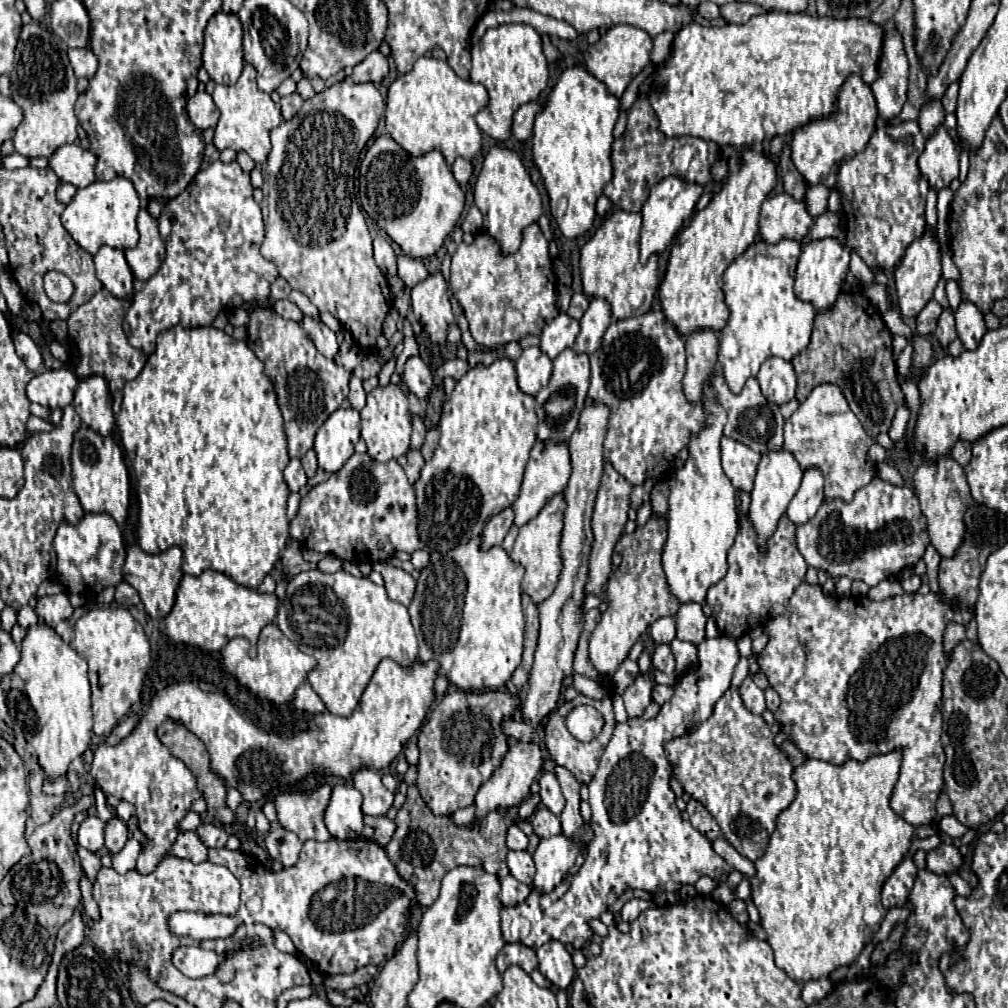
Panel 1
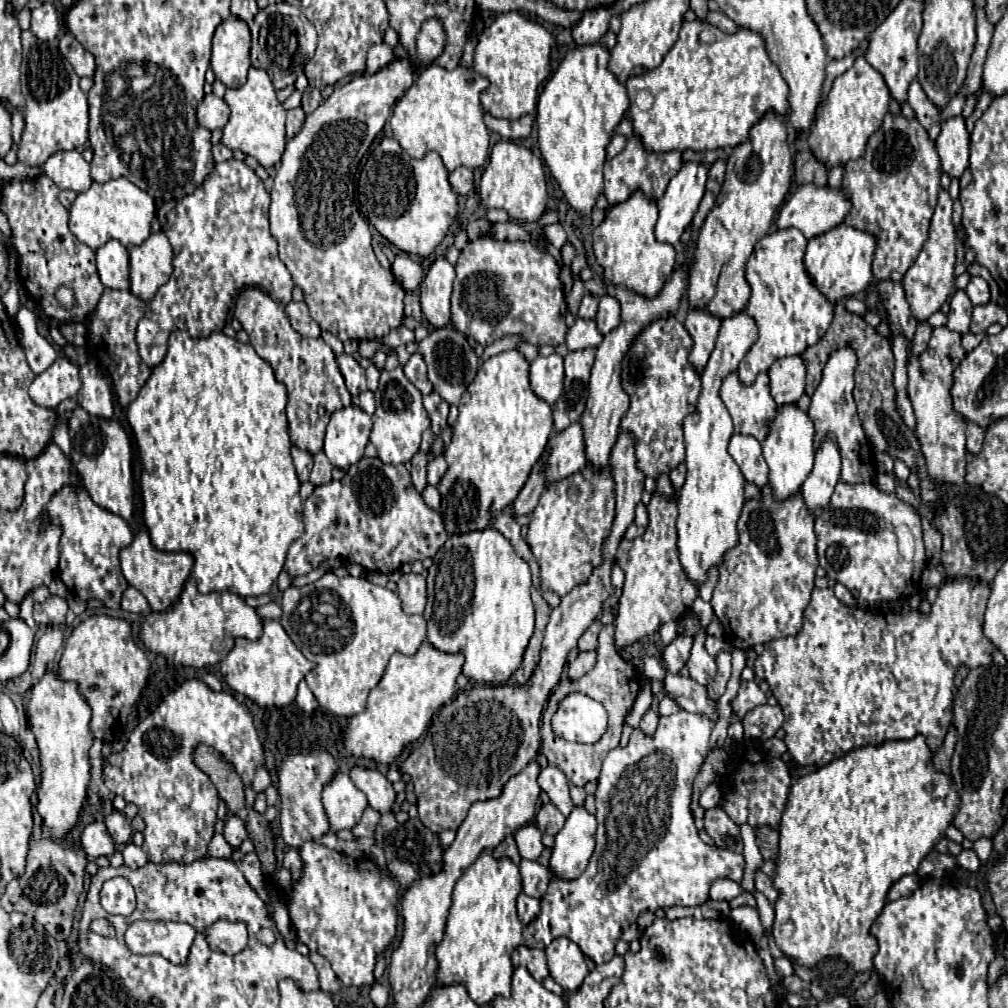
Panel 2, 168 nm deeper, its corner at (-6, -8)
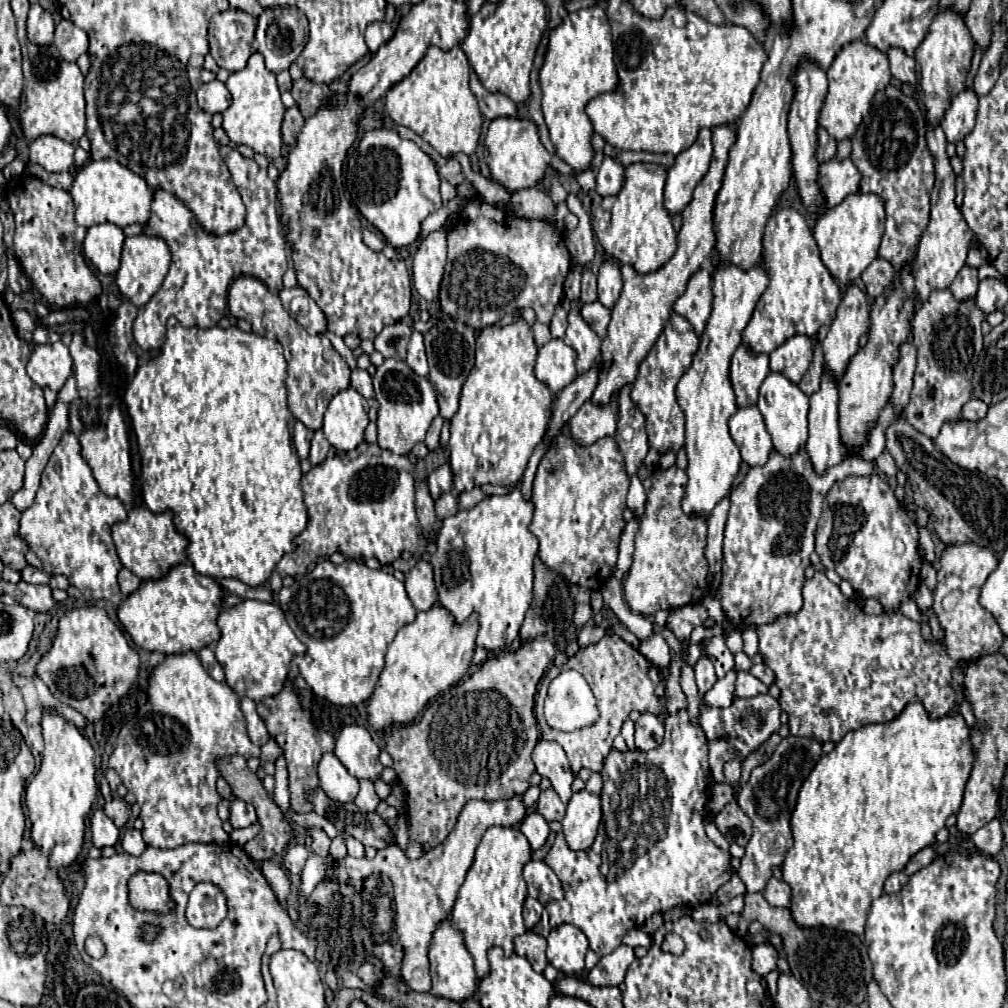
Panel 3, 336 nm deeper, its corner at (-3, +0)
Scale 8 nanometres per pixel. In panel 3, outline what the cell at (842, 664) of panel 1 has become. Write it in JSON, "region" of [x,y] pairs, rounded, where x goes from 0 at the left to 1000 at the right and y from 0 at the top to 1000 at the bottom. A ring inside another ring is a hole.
{"region":[[[953,540],[953,542],[939,542],[936,546],[934,563],[930,567],[930,583],[926,587],[928,593],[926,605],[938,629],[936,639],[932,635],[920,637],[914,631],[912,617],[902,615],[894,609],[872,609],[872,611],[858,609],[848,595],[836,591],[832,581],[822,577],[818,567],[813,565],[797,581],[795,607],[751,623],[753,649],[769,669],[769,679],[775,685],[773,698],[775,704],[783,710],[783,726],[787,730],[799,730],[811,734],[814,738],[818,736],[830,738],[844,724],[856,722],[860,718],[878,718],[888,714],[904,696],[914,696],[924,712],[936,712],[947,700],[947,687],[943,683],[943,665],[951,657],[965,657],[973,651],[987,649],[997,635],[987,613],[971,601],[971,587],[987,563],[989,563],[989,552],[979,544],[971,544],[967,540]],[[945,585],[951,585],[953,591],[949,595],[947,605],[938,607],[934,603],[934,593]]]}

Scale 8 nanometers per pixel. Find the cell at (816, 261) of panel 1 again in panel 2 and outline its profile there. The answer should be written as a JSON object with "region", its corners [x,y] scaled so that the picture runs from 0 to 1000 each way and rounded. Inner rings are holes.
{"region":[[[831,222],[821,230],[815,230],[812,234],[808,234],[802,240],[802,248],[800,248],[800,268],[806,274],[808,282],[812,284],[813,290],[817,290],[817,294],[821,294],[821,298],[831,300],[835,296],[847,294],[855,288],[859,288],[865,280],[865,256],[867,256],[867,248],[869,248],[869,234],[857,230],[857,228],[849,228],[841,222]]]}

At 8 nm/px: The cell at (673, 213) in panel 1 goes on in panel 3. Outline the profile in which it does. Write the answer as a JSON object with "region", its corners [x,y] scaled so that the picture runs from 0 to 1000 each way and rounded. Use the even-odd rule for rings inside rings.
{"region":[[[695,129],[689,143],[676,153],[672,153],[670,163],[662,169],[660,181],[660,208],[666,214],[678,210],[678,206],[688,196],[688,188],[691,181],[703,167],[705,161],[705,129]]]}

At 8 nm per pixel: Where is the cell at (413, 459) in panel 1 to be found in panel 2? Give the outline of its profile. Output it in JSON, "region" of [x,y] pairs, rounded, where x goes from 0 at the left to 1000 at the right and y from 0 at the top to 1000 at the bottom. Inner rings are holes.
{"region":[[[425,482],[425,484],[419,488],[419,494],[421,494],[421,498],[423,498],[429,506],[437,508],[437,488],[435,488],[431,482]]]}

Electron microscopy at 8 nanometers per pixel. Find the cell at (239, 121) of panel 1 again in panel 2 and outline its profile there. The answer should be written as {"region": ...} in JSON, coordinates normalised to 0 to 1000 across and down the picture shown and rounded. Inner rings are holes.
{"region":[[[248,67],[244,83],[238,87],[226,87],[222,99],[228,105],[228,119],[220,129],[220,143],[228,149],[240,149],[246,155],[252,155],[262,167],[272,167],[278,161],[284,145],[284,109],[274,97],[274,89],[270,85],[268,75],[260,67]]]}

